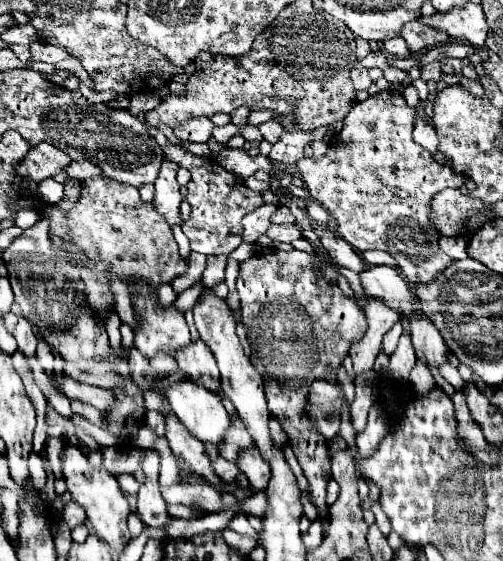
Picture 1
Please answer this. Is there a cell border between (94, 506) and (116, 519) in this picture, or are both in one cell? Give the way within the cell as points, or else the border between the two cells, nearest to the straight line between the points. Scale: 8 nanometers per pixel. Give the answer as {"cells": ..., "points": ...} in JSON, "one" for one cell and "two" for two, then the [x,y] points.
{"cells":"one","points":[[103,512]]}

